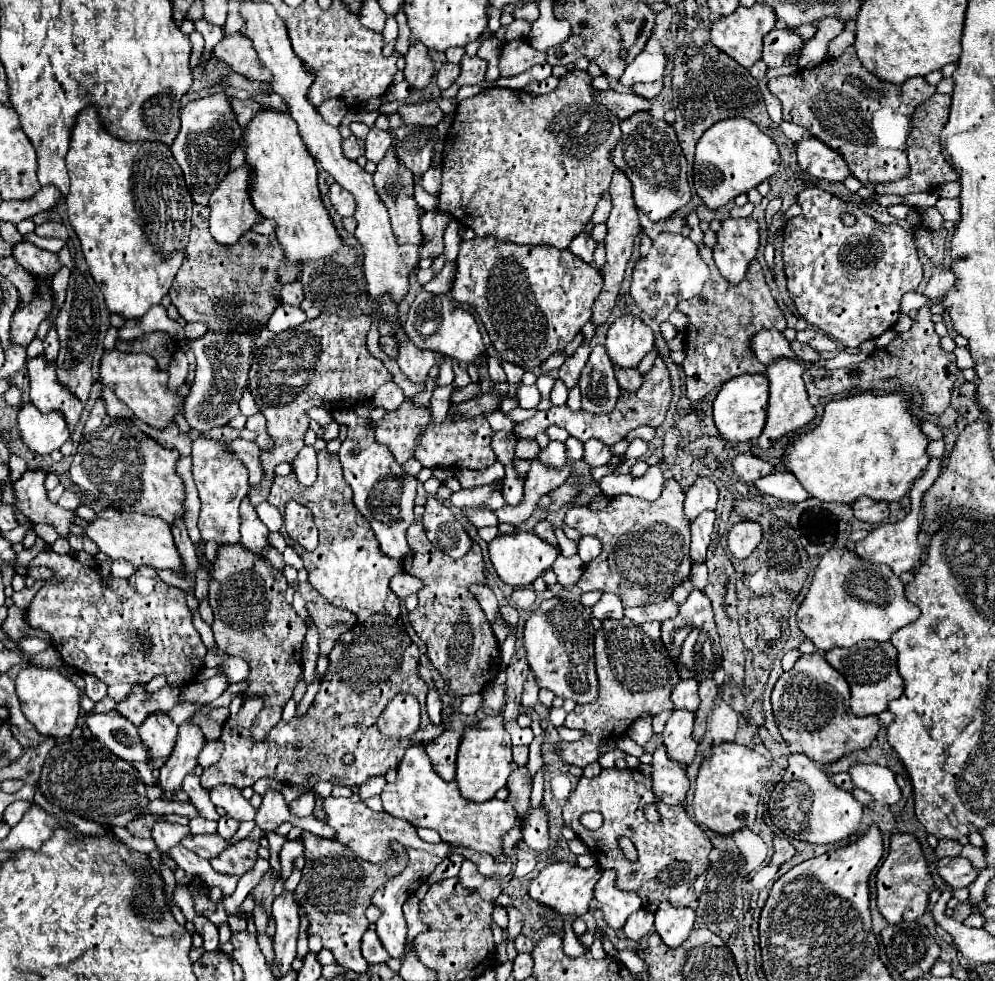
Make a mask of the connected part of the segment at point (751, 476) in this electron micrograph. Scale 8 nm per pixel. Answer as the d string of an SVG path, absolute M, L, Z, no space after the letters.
M743 453L743 455L737 455L733 459L733 469L741 475L743 481L747 483L755 483L757 479L765 477L771 473L771 465L751 453Z

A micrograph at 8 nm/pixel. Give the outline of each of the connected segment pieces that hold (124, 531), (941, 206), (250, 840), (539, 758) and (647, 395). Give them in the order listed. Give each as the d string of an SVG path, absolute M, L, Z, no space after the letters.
M115 509L99 511L97 519L85 529L85 535L99 545L99 549L111 559L125 559L135 569L149 565L153 569L171 569L173 573L183 573L183 559L175 547L171 529L161 517L147 517L141 513L121 513Z
M939 199L935 207L939 209L939 213L941 213L947 221L957 223L959 217L961 217L961 203L959 203L959 199Z
M255 827L249 837L245 837L241 843L225 849L221 855L217 855L210 860L210 863L219 873L227 873L227 875L237 875L241 877L243 873L247 873L253 865L259 849L259 839L264 832L259 827Z
M547 729L543 733L534 738L532 743L529 745L529 758L527 762L527 768L531 778L540 770L544 765L543 755L541 753L541 746L545 741L545 735L547 735Z
M657 355L651 371L647 371L641 377L641 387L637 391L619 391L619 399L617 405L611 413L603 413L603 415L595 415L589 413L585 409L579 411L571 411L567 405L563 407L551 407L549 411L539 411L535 417L531 417L529 421L517 423L515 425L515 435L517 437L535 437L539 431L545 431L549 425L559 425L563 427L569 435L577 437L579 441L589 441L589 439L599 439L599 441L607 441L607 445L615 445L617 441L625 439L629 431L641 427L641 425L649 425L649 427L659 427L665 421L665 413L669 409L671 397L673 397L673 385L671 385L671 377L669 377L669 369L667 363L663 361L661 355Z

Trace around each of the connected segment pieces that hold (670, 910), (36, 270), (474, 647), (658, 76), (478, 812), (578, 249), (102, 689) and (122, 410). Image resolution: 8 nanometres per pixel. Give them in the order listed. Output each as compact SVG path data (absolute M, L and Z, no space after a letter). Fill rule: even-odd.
M667 901L659 905L655 913L655 931L669 947L679 947L691 933L695 925L695 911L691 907L671 907Z
M21 241L13 247L13 257L35 277L45 277L45 275L55 275L61 263L57 261L55 253L49 253L45 249L39 249L33 243Z
M413 523L407 529L407 541L411 547L411 555L407 559L411 561L411 573L425 583L423 591L419 591L417 609L409 613L409 623L425 641L433 667L449 681L449 691L453 695L481 693L485 685L497 677L501 661L493 629L485 619L477 597L469 591L475 583L487 585L487 567L481 557L481 547L473 543L467 555L451 559L425 539L421 523Z
M659 49L657 53L641 51L635 57L635 61L625 69L619 83L629 87L635 83L643 83L643 81L663 81L665 67L667 67L667 55L663 49Z
M413 743L407 747L403 761L397 767L397 781L387 783L381 791L383 809L395 817L409 821L415 827L435 829L443 841L473 851L489 853L497 859L503 853L503 839L515 827L517 813L505 801L485 801L475 803L459 793L455 781L443 781L431 767L423 743Z
M581 233L577 235L571 245L569 245L569 251L575 253L577 257L581 257L585 263L593 263L593 253L597 249L597 241L591 237L591 233Z
M87 675L87 677L85 677L85 693L97 703L97 701L101 701L101 699L107 695L107 687L105 687L97 677Z
M103 389L103 399L105 399L105 407L107 413L113 417L129 417L129 407L125 403L121 403L115 393L109 393L109 389Z

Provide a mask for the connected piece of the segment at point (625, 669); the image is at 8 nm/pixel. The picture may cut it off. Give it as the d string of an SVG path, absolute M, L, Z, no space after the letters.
M627 617L605 619L595 633L595 665L599 677L599 699L577 705L565 719L569 729L585 729L587 735L575 743L559 743L561 757L581 769L599 759L599 743L617 737L629 729L645 711L661 713L673 709L671 691L679 681L677 667L669 657L657 621L635 625Z

